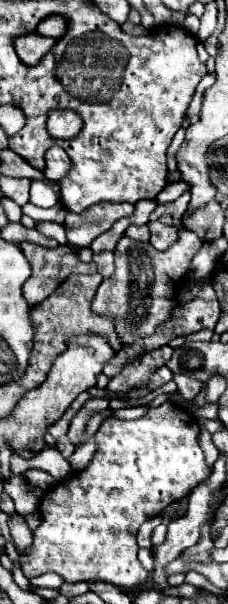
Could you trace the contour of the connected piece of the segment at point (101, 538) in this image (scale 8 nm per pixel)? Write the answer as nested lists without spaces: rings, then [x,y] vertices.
[[[162,404],[160,408],[152,410],[150,416],[144,416],[140,420],[116,420],[116,418],[110,418],[106,420],[98,432],[94,434],[96,438],[96,444],[98,444],[98,450],[92,458],[92,462],[88,464],[88,468],[80,470],[80,472],[74,472],[70,478],[58,482],[50,492],[42,494],[42,500],[40,500],[40,526],[34,530],[34,544],[22,554],[20,558],[20,566],[22,566],[22,572],[26,578],[34,578],[34,576],[40,576],[40,574],[46,574],[46,572],[56,572],[60,574],[66,582],[110,582],[114,586],[120,586],[120,588],[134,588],[134,586],[140,586],[146,582],[148,578],[148,572],[142,568],[142,564],[138,562],[136,554],[138,554],[138,544],[136,544],[136,530],[140,528],[140,524],[148,518],[154,518],[158,516],[168,504],[180,500],[180,498],[186,498],[198,484],[202,484],[208,476],[210,476],[210,466],[206,464],[204,460],[204,454],[202,454],[202,448],[198,444],[198,434],[200,434],[200,424],[198,420],[194,418],[192,412],[188,412],[186,408],[182,406],[174,406],[174,404]]]

